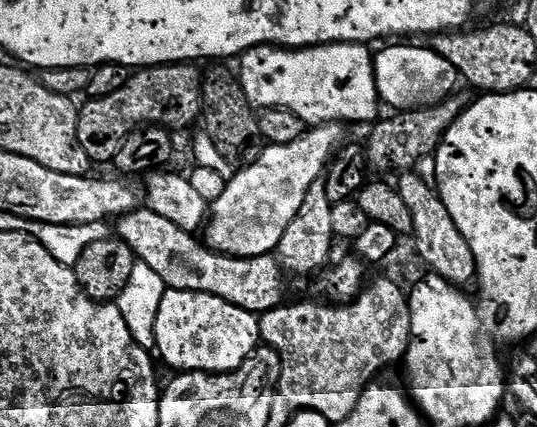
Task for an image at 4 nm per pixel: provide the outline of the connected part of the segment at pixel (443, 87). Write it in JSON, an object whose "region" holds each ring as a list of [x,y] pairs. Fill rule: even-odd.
{"region":[[[386,44],[382,51],[374,54],[374,75],[376,76],[376,88],[378,97],[383,107],[391,106],[394,112],[403,110],[423,110],[425,106],[435,106],[445,101],[451,94],[459,89],[460,77],[458,70],[444,58],[430,49],[429,45],[422,46],[398,46],[402,44]]]}

